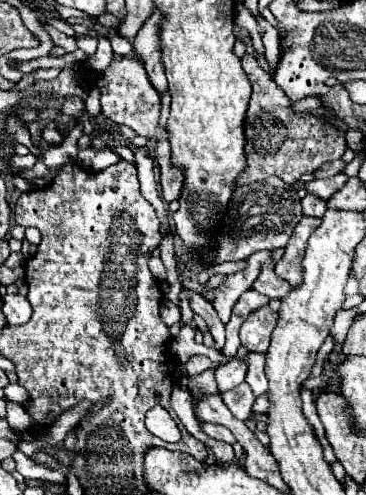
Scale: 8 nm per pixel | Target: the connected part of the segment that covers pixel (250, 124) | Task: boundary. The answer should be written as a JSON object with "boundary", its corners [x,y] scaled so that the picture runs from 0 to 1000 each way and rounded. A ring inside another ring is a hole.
{"boundary":[[[669,109],[658,117],[664,141],[680,154],[691,174],[686,206],[669,230],[669,275],[675,275],[675,343],[648,360],[648,372],[713,368],[735,356],[762,356],[784,372],[801,372],[822,360],[822,352],[861,347],[877,331],[932,319],[943,307],[943,271],[932,259],[904,251],[877,234],[855,234],[839,226],[806,226],[784,190],[751,170],[740,149],[713,137],[708,117],[697,109]]]}

